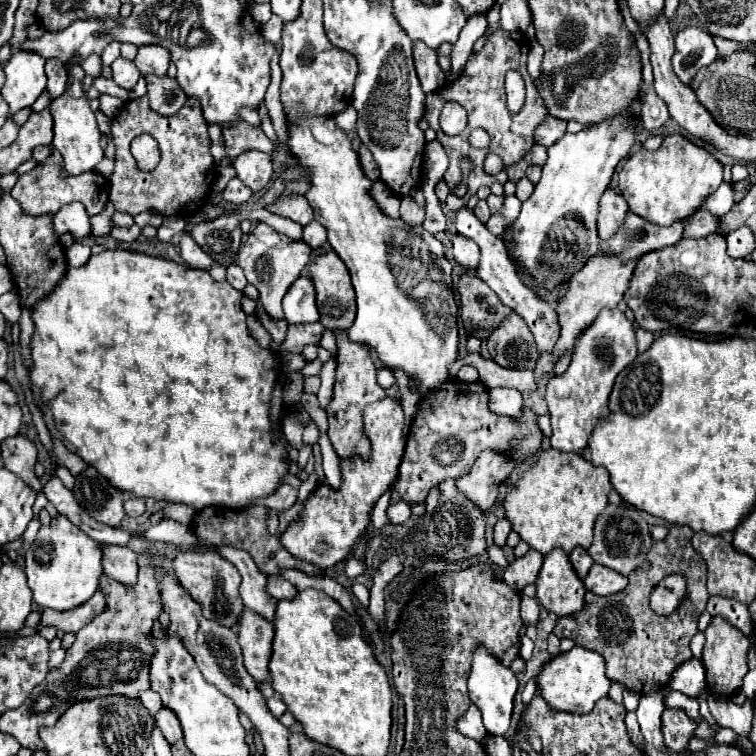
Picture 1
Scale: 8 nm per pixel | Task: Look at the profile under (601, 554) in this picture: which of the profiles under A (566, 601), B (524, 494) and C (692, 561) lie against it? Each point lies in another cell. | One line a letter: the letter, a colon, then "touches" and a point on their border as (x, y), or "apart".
A: apart
B: touches (593, 526)
C: touches (644, 561)

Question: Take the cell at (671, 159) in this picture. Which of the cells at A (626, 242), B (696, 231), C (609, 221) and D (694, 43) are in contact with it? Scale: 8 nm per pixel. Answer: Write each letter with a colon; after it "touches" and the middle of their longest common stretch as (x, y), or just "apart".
A: touches (651, 221)
B: touches (693, 214)
C: touches (624, 199)
D: apart

